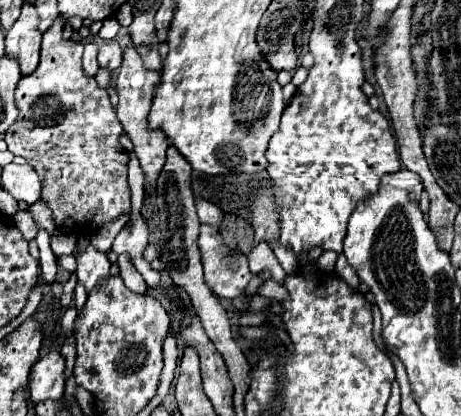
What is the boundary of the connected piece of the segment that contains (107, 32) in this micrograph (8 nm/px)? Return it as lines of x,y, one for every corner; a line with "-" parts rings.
111,17
109,21
103,21
103,27
101,27
101,31
99,31
99,37
101,39
105,39
105,41
109,41
109,39
115,39
117,37
117,33
119,33
119,23
117,23
117,19
115,17

